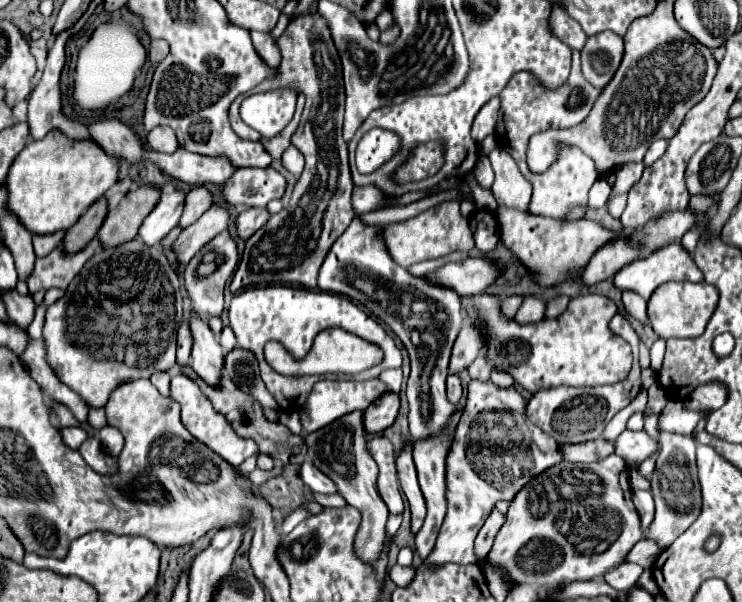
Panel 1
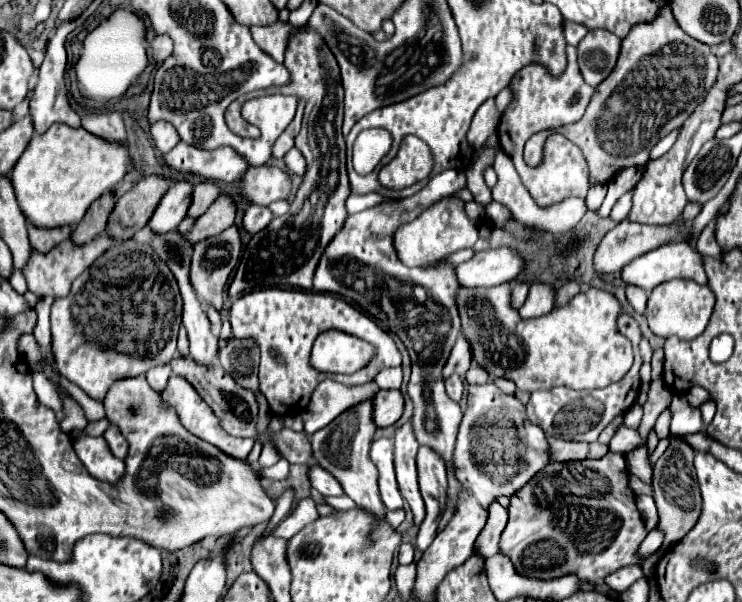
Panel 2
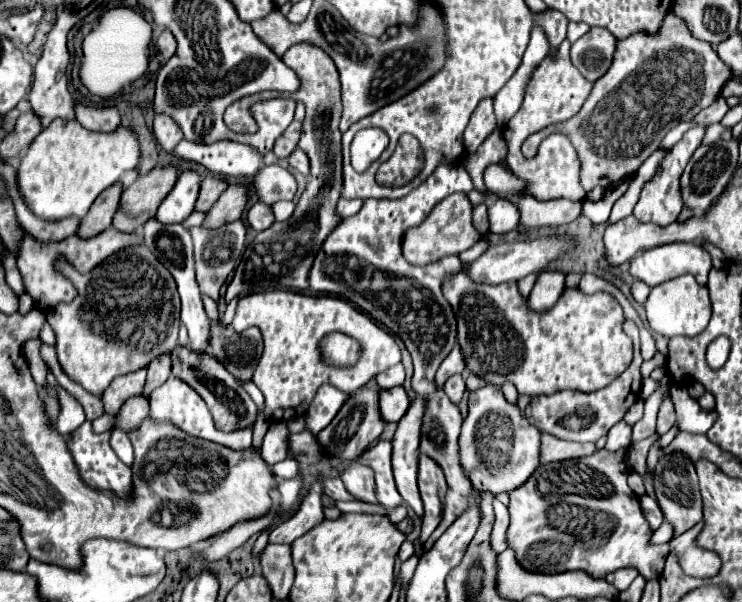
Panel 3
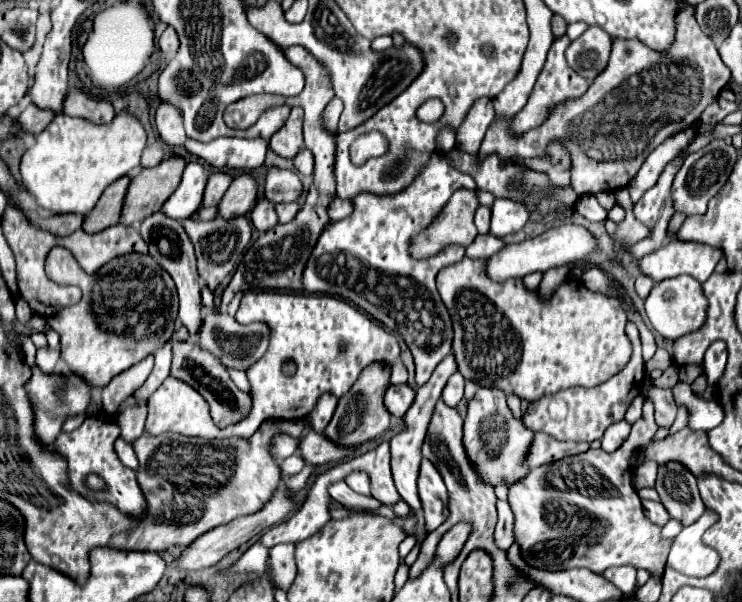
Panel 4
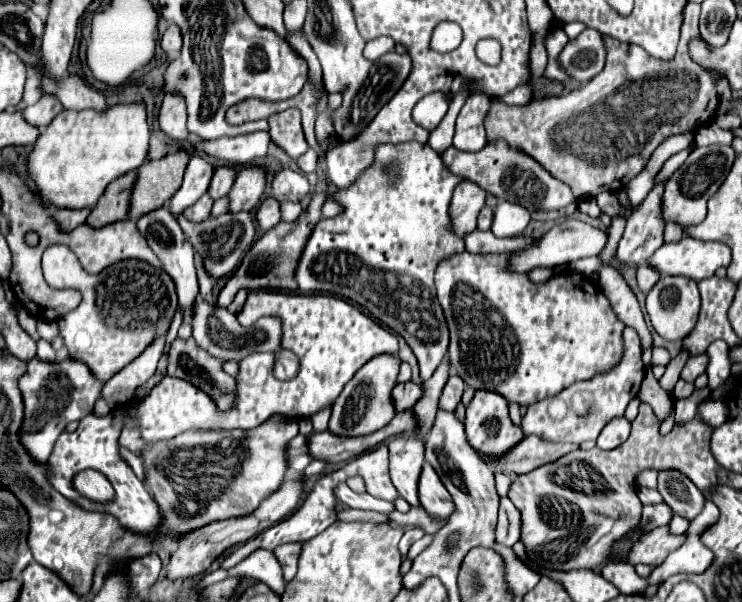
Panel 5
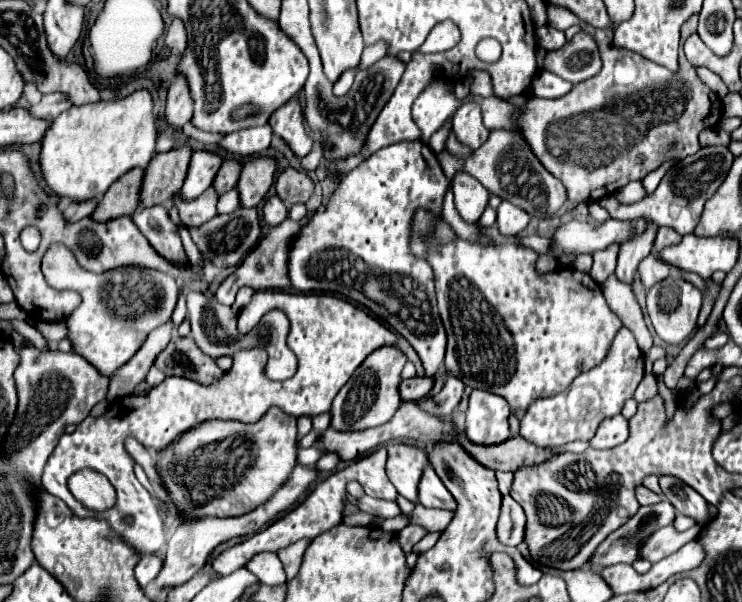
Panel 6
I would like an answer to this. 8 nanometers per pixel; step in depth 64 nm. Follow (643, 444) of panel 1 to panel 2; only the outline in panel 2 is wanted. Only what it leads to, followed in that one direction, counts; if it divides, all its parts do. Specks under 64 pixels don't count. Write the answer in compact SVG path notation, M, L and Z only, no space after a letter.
M622 424L622 426L616 430L614 438L610 440L610 450L612 450L612 452L628 454L634 446L638 446L638 444L642 444L642 442L644 442L644 438L638 436L636 430L632 430L632 428L628 428L628 426Z

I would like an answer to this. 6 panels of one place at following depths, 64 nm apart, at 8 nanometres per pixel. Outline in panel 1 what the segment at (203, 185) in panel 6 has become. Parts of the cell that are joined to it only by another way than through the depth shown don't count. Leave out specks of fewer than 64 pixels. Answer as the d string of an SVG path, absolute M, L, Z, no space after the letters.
M174 190L172 194L162 194L156 208L148 214L140 228L140 236L146 244L158 244L178 222L184 210L186 192Z

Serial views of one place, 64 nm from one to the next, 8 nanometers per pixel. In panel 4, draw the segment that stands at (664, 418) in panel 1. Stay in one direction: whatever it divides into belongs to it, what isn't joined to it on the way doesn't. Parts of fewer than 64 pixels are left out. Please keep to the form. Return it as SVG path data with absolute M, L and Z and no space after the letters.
M678 382L674 388L676 404L684 404L690 410L690 428L694 430L712 430L724 420L724 408L716 400L704 400L696 396L686 382Z

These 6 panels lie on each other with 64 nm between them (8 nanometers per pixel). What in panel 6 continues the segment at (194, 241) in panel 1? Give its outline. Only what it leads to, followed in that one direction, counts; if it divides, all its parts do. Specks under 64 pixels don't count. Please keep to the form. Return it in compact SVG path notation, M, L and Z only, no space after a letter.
M256 156L244 162L244 168L238 180L240 204L244 208L258 206L264 200L270 186L274 184L276 168L278 168L278 162L272 156Z

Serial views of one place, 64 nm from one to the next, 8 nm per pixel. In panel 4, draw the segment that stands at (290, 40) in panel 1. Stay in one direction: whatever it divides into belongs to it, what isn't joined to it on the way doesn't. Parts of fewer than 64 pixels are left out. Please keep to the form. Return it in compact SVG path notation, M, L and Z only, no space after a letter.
M292 46L286 50L286 56L292 64L296 64L298 68L304 70L306 76L306 86L304 90L294 96L294 98L282 98L282 96L268 96L268 94L260 94L260 96L250 96L244 98L236 104L230 104L224 112L224 122L230 128L248 128L252 126L258 118L260 112L264 112L264 108L272 108L278 104L288 104L288 106L302 106L304 108L304 146L314 154L316 160L316 168L314 168L314 182L308 190L306 196L306 204L300 208L300 212L296 214L296 218L288 224L276 224L274 228L270 228L268 232L260 234L260 238L256 242L250 244L250 248L246 250L246 254L242 256L242 262L238 264L238 270L234 272L230 284L226 286L224 294L222 294L222 304L220 310L226 310L228 304L232 302L236 292L246 292L250 286L264 286L264 290L294 290L294 292L302 292L302 270L304 264L320 236L320 232L324 230L324 226L330 222L326 208L330 204L330 200L336 196L336 184L334 184L334 176L332 176L332 166L334 166L334 150L336 150L336 142L334 136L328 134L322 126L320 126L320 116L322 110L326 108L326 104L334 98L334 92L328 84L328 74L324 70L324 66L306 50L300 46Z

